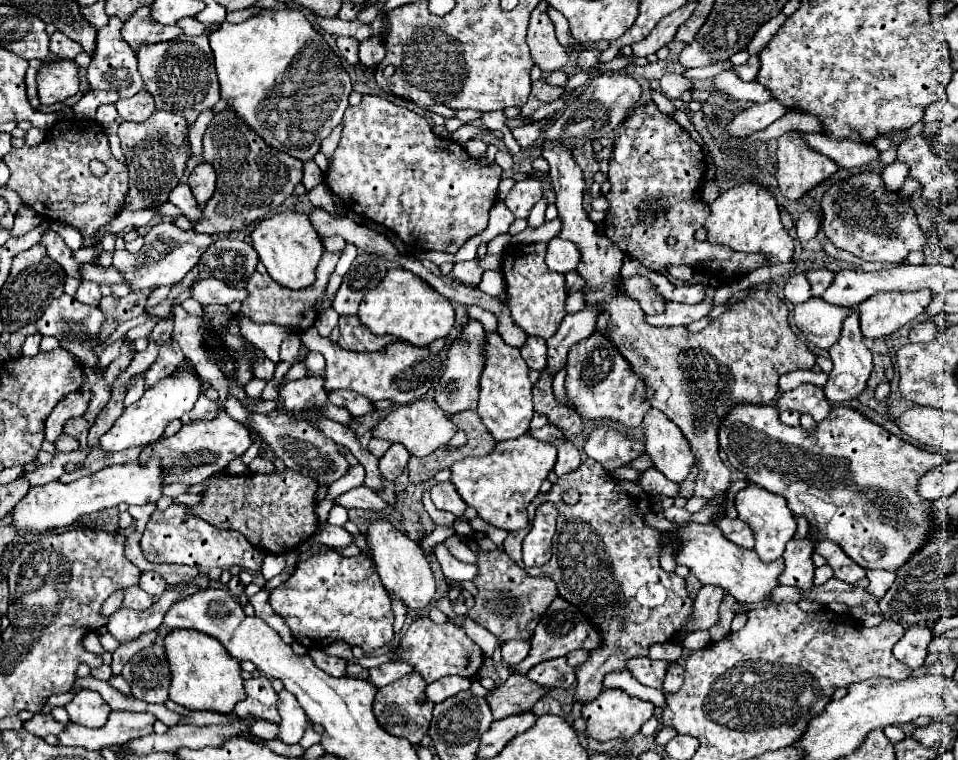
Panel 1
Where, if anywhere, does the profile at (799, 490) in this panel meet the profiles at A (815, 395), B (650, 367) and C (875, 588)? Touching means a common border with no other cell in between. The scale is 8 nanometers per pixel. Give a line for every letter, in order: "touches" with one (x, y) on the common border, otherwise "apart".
A: touches (826, 416)
B: touches (734, 408)
C: touches (881, 568)

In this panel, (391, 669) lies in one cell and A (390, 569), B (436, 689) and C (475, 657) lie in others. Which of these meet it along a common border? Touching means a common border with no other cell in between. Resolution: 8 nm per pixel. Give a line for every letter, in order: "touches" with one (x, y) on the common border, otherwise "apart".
A: apart
B: apart
C: touches (405, 661)

